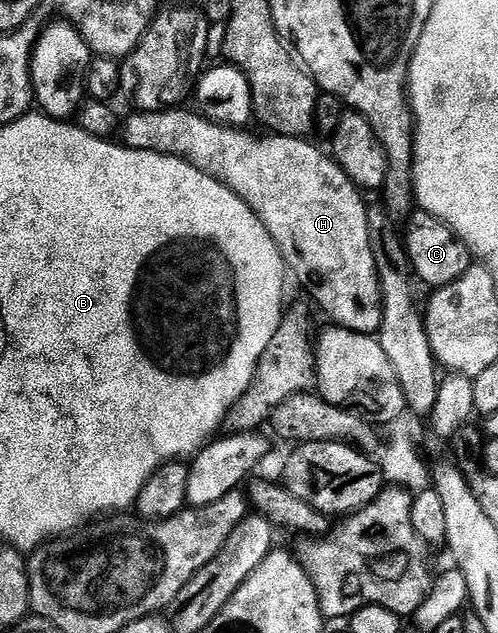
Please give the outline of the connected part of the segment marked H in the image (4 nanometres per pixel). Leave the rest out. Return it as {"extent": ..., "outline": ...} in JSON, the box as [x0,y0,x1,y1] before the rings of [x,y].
{"extent":[122,108,384,335],"outline":[[[177,108],[174,110],[159,110],[158,112],[132,112],[122,132],[123,145],[129,146],[131,150],[141,150],[142,152],[158,152],[159,154],[173,154],[175,158],[182,158],[189,162],[194,168],[198,168],[202,172],[206,172],[212,178],[218,178],[224,185],[229,186],[245,204],[253,210],[262,220],[262,224],[266,228],[266,232],[270,232],[270,236],[274,240],[274,244],[278,244],[280,255],[284,257],[287,269],[292,270],[300,277],[302,285],[308,289],[308,294],[324,308],[324,314],[329,319],[329,323],[341,326],[344,330],[353,330],[359,334],[375,335],[382,324],[382,316],[384,315],[384,297],[382,296],[382,288],[380,287],[380,267],[376,265],[376,248],[374,245],[374,226],[368,223],[368,210],[364,207],[365,195],[357,188],[357,186],[349,180],[346,172],[342,172],[340,165],[336,163],[327,153],[324,154],[316,146],[311,146],[308,140],[304,138],[287,138],[285,134],[265,133],[265,138],[259,138],[256,134],[251,134],[251,129],[237,128],[235,126],[222,126],[218,122],[212,122],[199,112],[191,114],[188,108]]]}

